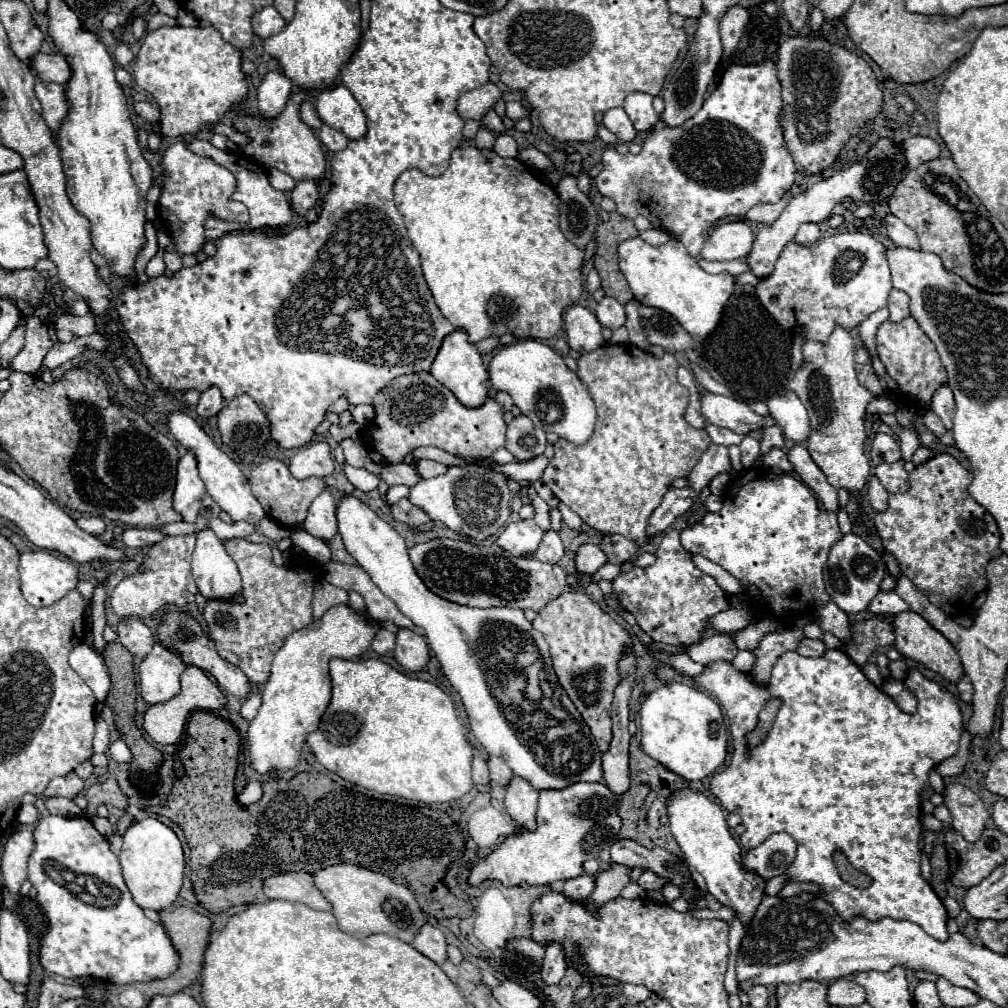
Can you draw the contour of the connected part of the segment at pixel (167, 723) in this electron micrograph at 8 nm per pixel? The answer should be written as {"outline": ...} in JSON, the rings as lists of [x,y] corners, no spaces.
{"outline":[[[188,666],[182,674],[182,692],[176,698],[164,702],[164,704],[150,706],[144,714],[144,728],[150,734],[150,738],[158,744],[178,744],[184,736],[186,722],[188,722],[188,718],[194,710],[212,712],[212,710],[220,710],[224,706],[226,706],[226,696],[220,690],[220,686],[216,682],[212,682],[202,668]]]}

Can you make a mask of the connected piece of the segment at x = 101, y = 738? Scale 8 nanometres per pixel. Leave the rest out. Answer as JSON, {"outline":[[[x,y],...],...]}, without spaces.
{"outline":[[[96,718],[96,736],[94,736],[94,754],[102,754],[108,750],[108,738],[110,738],[110,732],[108,732],[108,724],[102,720],[102,718]]]}

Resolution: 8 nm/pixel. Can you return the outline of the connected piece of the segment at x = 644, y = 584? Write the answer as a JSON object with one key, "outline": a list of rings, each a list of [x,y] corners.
{"outline":[[[670,530],[662,538],[656,550],[656,562],[652,566],[646,566],[646,568],[634,566],[630,572],[614,578],[612,586],[622,606],[630,614],[634,614],[640,628],[646,634],[650,634],[652,640],[670,644],[670,646],[688,648],[700,642],[706,630],[708,618],[730,608],[728,596],[716,584],[716,580],[694,566],[692,554],[684,550],[680,544],[678,530]]]}

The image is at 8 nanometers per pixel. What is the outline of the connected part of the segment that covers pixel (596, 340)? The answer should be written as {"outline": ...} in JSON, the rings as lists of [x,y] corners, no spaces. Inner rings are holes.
{"outline":[[[574,304],[564,312],[564,326],[566,326],[566,340],[572,350],[590,352],[604,344],[602,326],[598,318],[580,304]]]}

